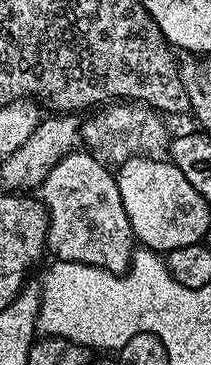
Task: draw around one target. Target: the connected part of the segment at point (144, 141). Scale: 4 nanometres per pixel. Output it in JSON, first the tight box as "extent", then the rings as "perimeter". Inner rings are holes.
{"extent":[79,103,171,165],"perimeter":[[[115,103],[93,114],[97,115],[80,124],[79,135],[84,146],[106,164],[120,165],[133,155],[162,158],[169,148],[171,134],[163,123],[164,118],[152,108],[135,103]]]}

